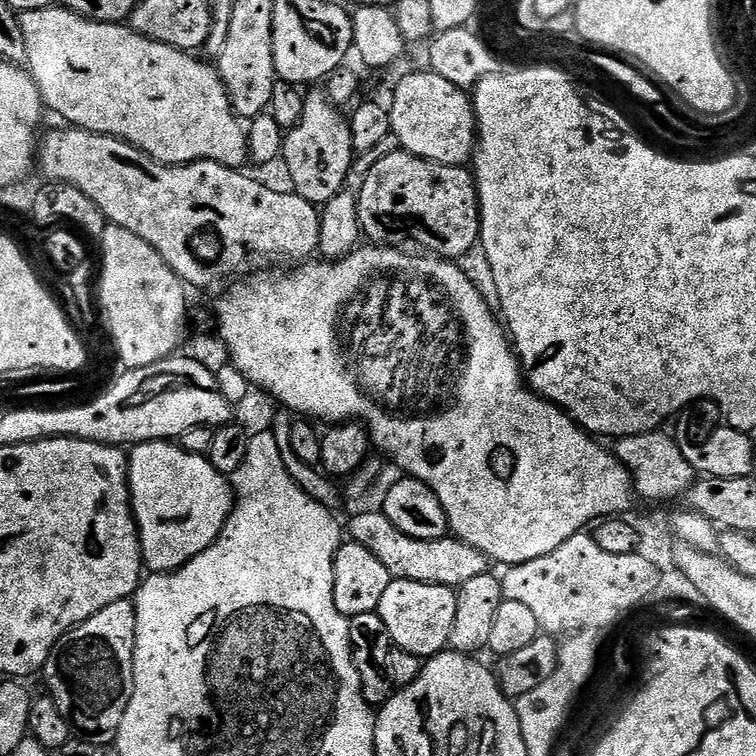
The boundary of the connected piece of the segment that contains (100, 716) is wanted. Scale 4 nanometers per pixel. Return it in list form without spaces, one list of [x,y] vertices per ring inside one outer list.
[[[131,599],[110,602],[106,610],[98,610],[86,622],[67,632],[45,662],[42,676],[48,679],[47,691],[77,733],[85,732],[89,741],[108,746],[116,739],[122,718],[136,691],[136,605]]]

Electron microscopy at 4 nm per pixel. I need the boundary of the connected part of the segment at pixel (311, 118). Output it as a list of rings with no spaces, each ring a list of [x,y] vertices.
[[[312,90],[304,97],[305,110],[296,127],[287,129],[282,149],[282,165],[292,179],[291,187],[306,202],[323,206],[345,191],[348,175],[354,172],[352,129],[341,109],[330,101],[327,91]]]

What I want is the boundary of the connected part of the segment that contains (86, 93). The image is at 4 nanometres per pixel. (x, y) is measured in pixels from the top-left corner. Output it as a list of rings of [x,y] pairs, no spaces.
[[[53,6],[46,10],[30,10],[30,14],[19,14],[22,35],[26,37],[26,65],[27,71],[32,77],[32,81],[38,86],[41,98],[44,99],[44,107],[49,113],[57,112],[61,116],[65,125],[74,128],[85,128],[87,132],[97,132],[103,136],[113,136],[119,140],[125,140],[130,146],[134,146],[140,152],[144,152],[152,160],[159,164],[175,166],[177,164],[197,164],[200,160],[209,160],[215,164],[221,164],[227,168],[237,170],[245,167],[244,163],[249,163],[248,155],[248,129],[245,121],[236,115],[232,109],[232,103],[228,97],[226,86],[222,82],[219,71],[212,68],[204,60],[199,60],[199,55],[188,50],[171,48],[157,40],[146,38],[138,34],[128,24],[99,24],[93,20],[82,18],[74,14],[63,6]]]

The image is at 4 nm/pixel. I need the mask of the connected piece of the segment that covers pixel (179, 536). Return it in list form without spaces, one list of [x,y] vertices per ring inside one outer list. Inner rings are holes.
[[[151,440],[145,444],[135,445],[128,456],[128,493],[132,495],[132,516],[136,519],[136,529],[140,532],[140,553],[144,555],[144,562],[147,571],[152,574],[162,572],[176,572],[182,566],[186,566],[198,554],[202,554],[224,535],[224,527],[228,521],[228,516],[234,507],[234,489],[229,477],[223,472],[219,472],[212,463],[208,461],[207,455],[198,452],[187,452],[181,448],[179,443],[167,440]]]

